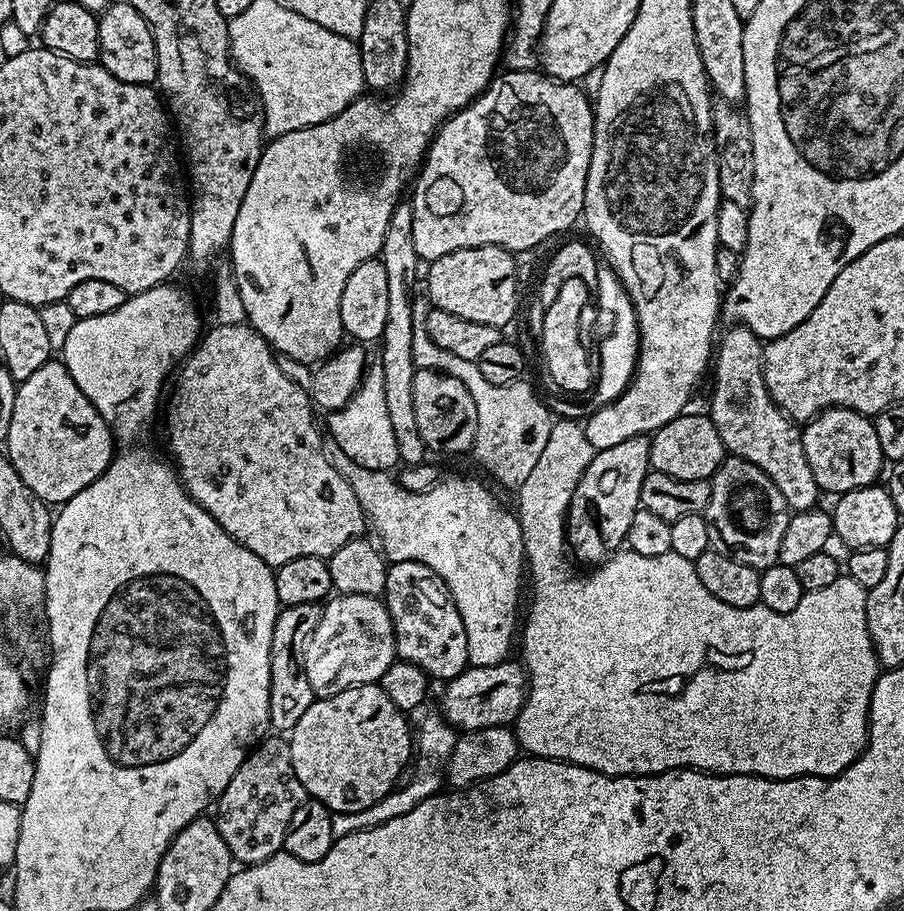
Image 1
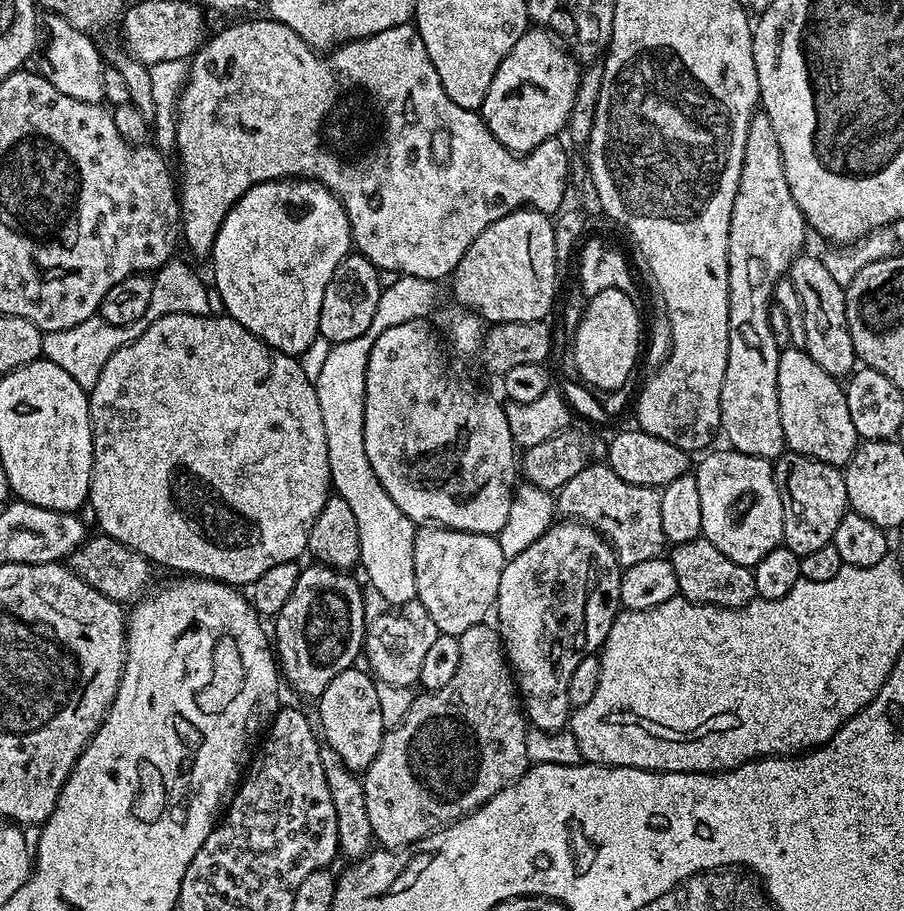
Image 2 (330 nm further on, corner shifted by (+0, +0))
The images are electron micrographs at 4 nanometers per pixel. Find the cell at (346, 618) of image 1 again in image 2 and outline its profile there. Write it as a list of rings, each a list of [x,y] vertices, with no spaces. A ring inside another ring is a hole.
[[[417,599],[384,611],[388,612],[367,621],[363,659],[368,659],[367,667],[379,683],[412,688],[419,681],[424,655],[438,634],[434,618],[426,614],[426,606],[422,606]]]

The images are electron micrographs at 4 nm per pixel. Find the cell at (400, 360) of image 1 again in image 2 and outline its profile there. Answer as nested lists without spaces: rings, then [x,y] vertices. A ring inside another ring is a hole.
[[[438,524],[417,527],[414,538],[416,599],[426,606],[426,614],[434,618],[437,633],[458,638],[470,626],[489,619],[496,606],[505,563],[496,536],[442,528]]]

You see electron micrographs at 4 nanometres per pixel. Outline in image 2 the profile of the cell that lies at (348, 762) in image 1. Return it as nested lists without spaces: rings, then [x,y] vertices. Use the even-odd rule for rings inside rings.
[[[353,666],[338,674],[318,698],[323,743],[338,754],[347,768],[353,770],[363,770],[374,762],[374,754],[378,754],[378,746],[382,746],[386,731],[382,709],[378,707],[377,681],[367,671],[359,672],[358,669]]]

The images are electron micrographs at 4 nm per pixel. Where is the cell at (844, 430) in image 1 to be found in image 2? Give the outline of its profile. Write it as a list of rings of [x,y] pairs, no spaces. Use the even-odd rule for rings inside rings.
[[[802,348],[783,349],[778,358],[778,410],[782,414],[782,434],[787,451],[797,452],[837,466],[847,466],[856,453],[858,437],[854,430],[854,421],[850,419],[850,406],[846,406],[844,388],[837,377],[826,374],[814,358]]]

